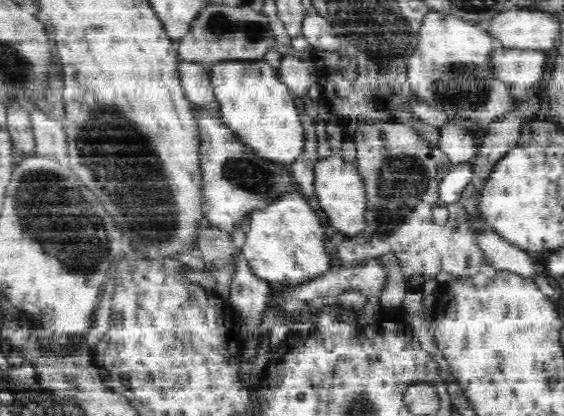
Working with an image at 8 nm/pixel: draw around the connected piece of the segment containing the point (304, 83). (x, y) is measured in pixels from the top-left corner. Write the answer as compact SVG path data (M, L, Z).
M281 54L279 73L281 81L289 86L292 94L298 99L307 94L310 86L318 82L312 60L303 60L289 54Z

